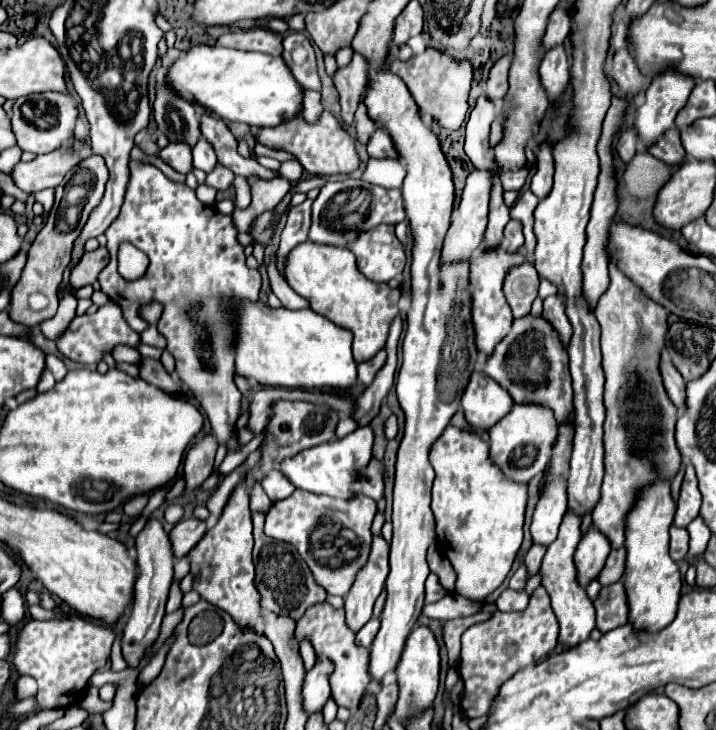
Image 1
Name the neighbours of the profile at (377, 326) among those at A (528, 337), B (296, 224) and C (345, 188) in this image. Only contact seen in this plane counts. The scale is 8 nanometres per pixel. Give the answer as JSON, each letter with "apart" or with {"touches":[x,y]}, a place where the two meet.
{"A":"apart","B":{"touches":[291,249]},"C":{"touches":[326,243]}}

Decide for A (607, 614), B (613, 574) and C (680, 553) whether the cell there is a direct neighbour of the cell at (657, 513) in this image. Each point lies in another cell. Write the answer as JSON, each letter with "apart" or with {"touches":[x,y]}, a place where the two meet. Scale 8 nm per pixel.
{"A":{"touches":[626,598]},"B":{"touches":[625,561]},"C":{"touches":[668,546]}}

